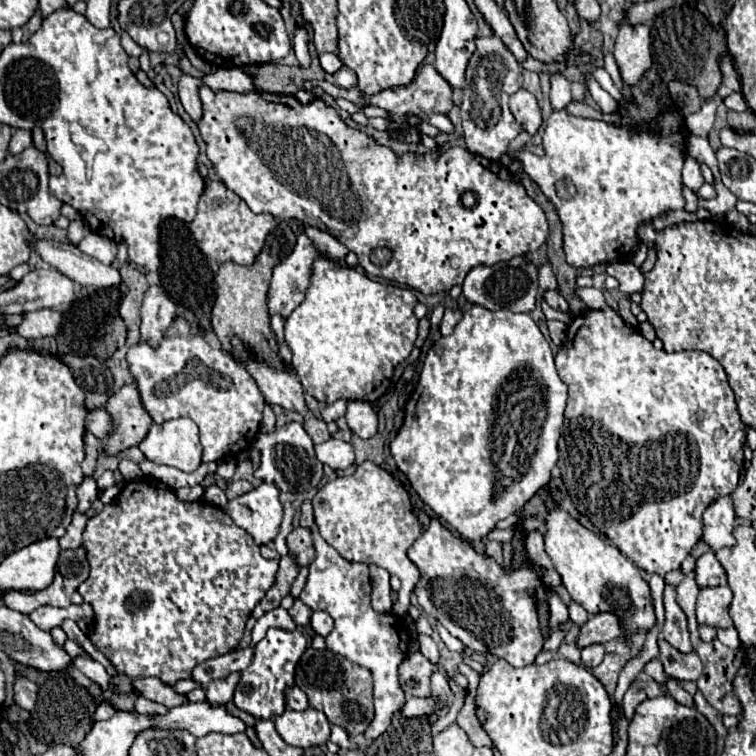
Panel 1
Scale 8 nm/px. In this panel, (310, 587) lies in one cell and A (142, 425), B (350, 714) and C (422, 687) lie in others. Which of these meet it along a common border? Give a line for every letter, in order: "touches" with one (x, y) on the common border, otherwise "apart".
A: apart
B: touches (371, 679)
C: touches (397, 675)

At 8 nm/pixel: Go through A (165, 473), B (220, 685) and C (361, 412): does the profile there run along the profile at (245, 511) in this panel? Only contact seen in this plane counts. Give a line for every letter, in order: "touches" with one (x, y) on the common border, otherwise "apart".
A: apart
B: apart
C: apart

